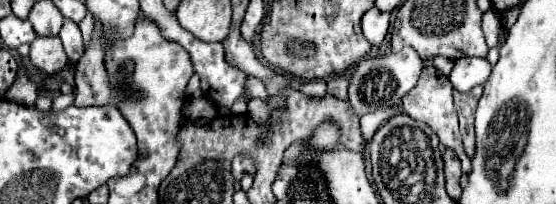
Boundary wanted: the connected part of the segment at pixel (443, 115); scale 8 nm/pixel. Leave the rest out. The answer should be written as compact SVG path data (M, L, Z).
M427 61L427 63L425 63L425 69L423 69L423 73L421 73L421 77L419 77L419 83L415 85L413 91L409 91L409 93L403 97L403 111L405 111L411 119L427 123L427 125L437 133L439 141L441 141L445 147L449 147L449 149L453 149L453 151L457 153L457 157L459 157L461 163L463 163L463 173L471 173L471 159L467 157L467 153L465 153L465 149L463 149L463 143L461 143L461 133L459 133L459 123L457 123L457 111L455 111L455 107L453 107L453 97L451 97L451 93L453 93L453 85L449 83L449 79L447 79L445 75L441 75L441 73L433 67L433 63Z

